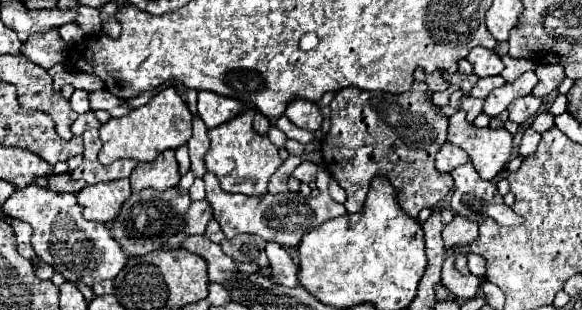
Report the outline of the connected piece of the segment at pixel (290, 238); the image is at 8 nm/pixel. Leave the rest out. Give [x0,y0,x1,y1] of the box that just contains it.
[204,173,346,249]

